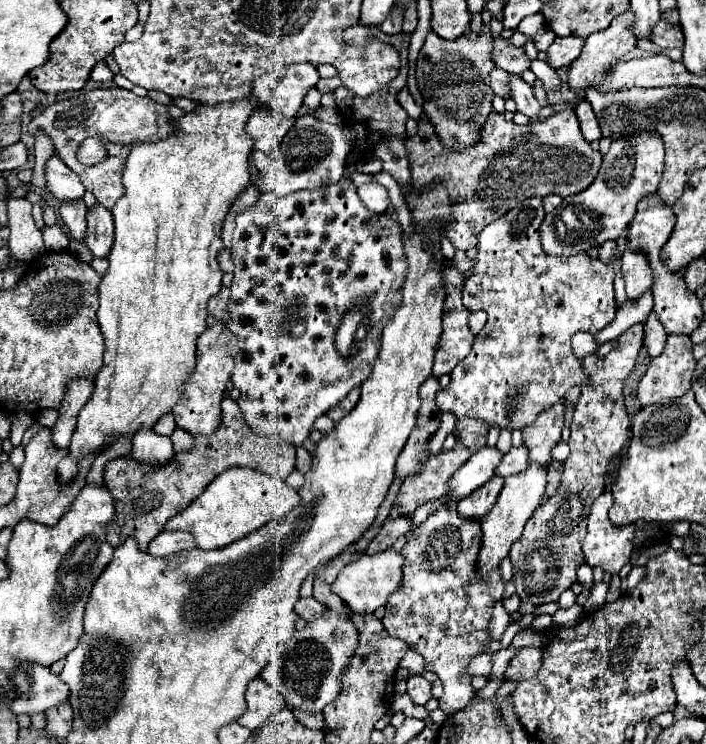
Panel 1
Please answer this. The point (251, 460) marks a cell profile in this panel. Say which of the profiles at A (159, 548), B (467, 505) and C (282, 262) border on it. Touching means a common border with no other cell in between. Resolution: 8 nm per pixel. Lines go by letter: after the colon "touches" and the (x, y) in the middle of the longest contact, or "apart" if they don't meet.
A: touches (152, 539)
B: apart
C: touches (261, 432)

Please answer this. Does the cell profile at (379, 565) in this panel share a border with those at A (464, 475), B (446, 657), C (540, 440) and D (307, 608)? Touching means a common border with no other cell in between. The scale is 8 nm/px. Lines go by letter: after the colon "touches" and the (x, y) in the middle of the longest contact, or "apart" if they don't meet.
A: apart
B: touches (401, 580)
C: apart
D: apart

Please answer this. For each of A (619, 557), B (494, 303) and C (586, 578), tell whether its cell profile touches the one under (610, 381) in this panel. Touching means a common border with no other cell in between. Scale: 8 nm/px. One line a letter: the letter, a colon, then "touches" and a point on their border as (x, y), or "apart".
A: touches (587, 524)
B: touches (584, 372)
C: touches (576, 571)

